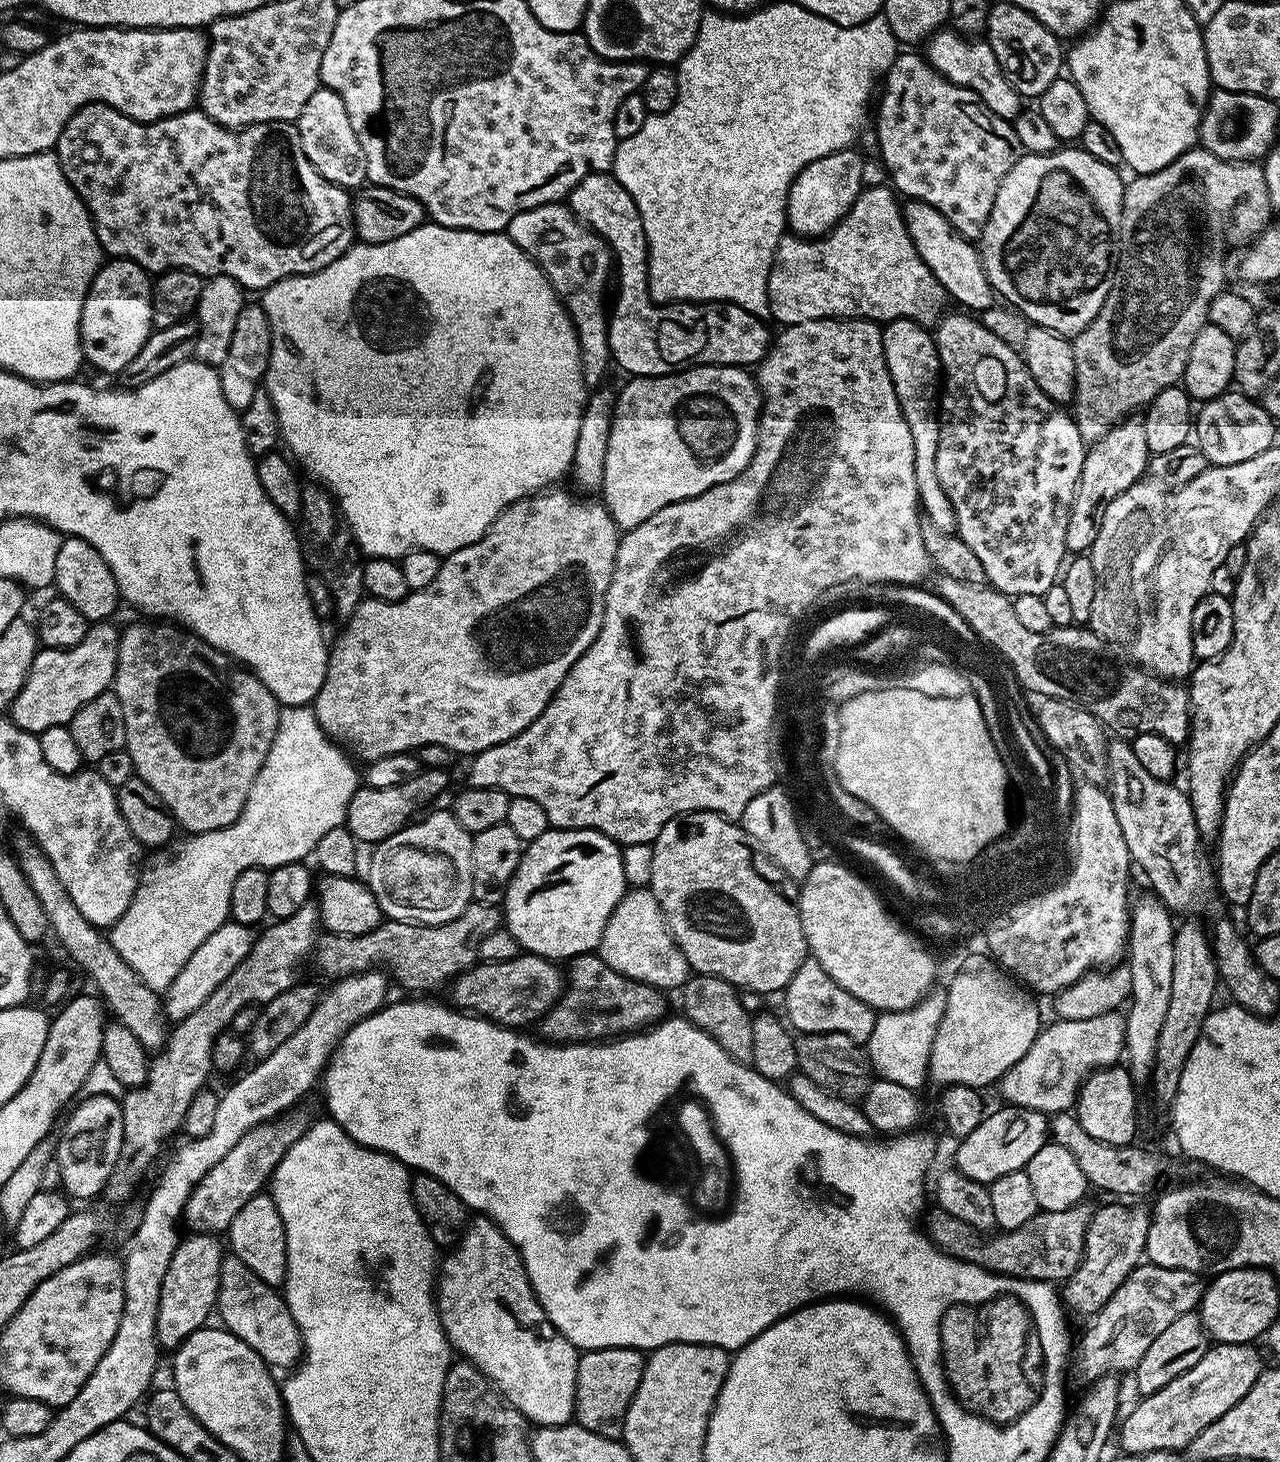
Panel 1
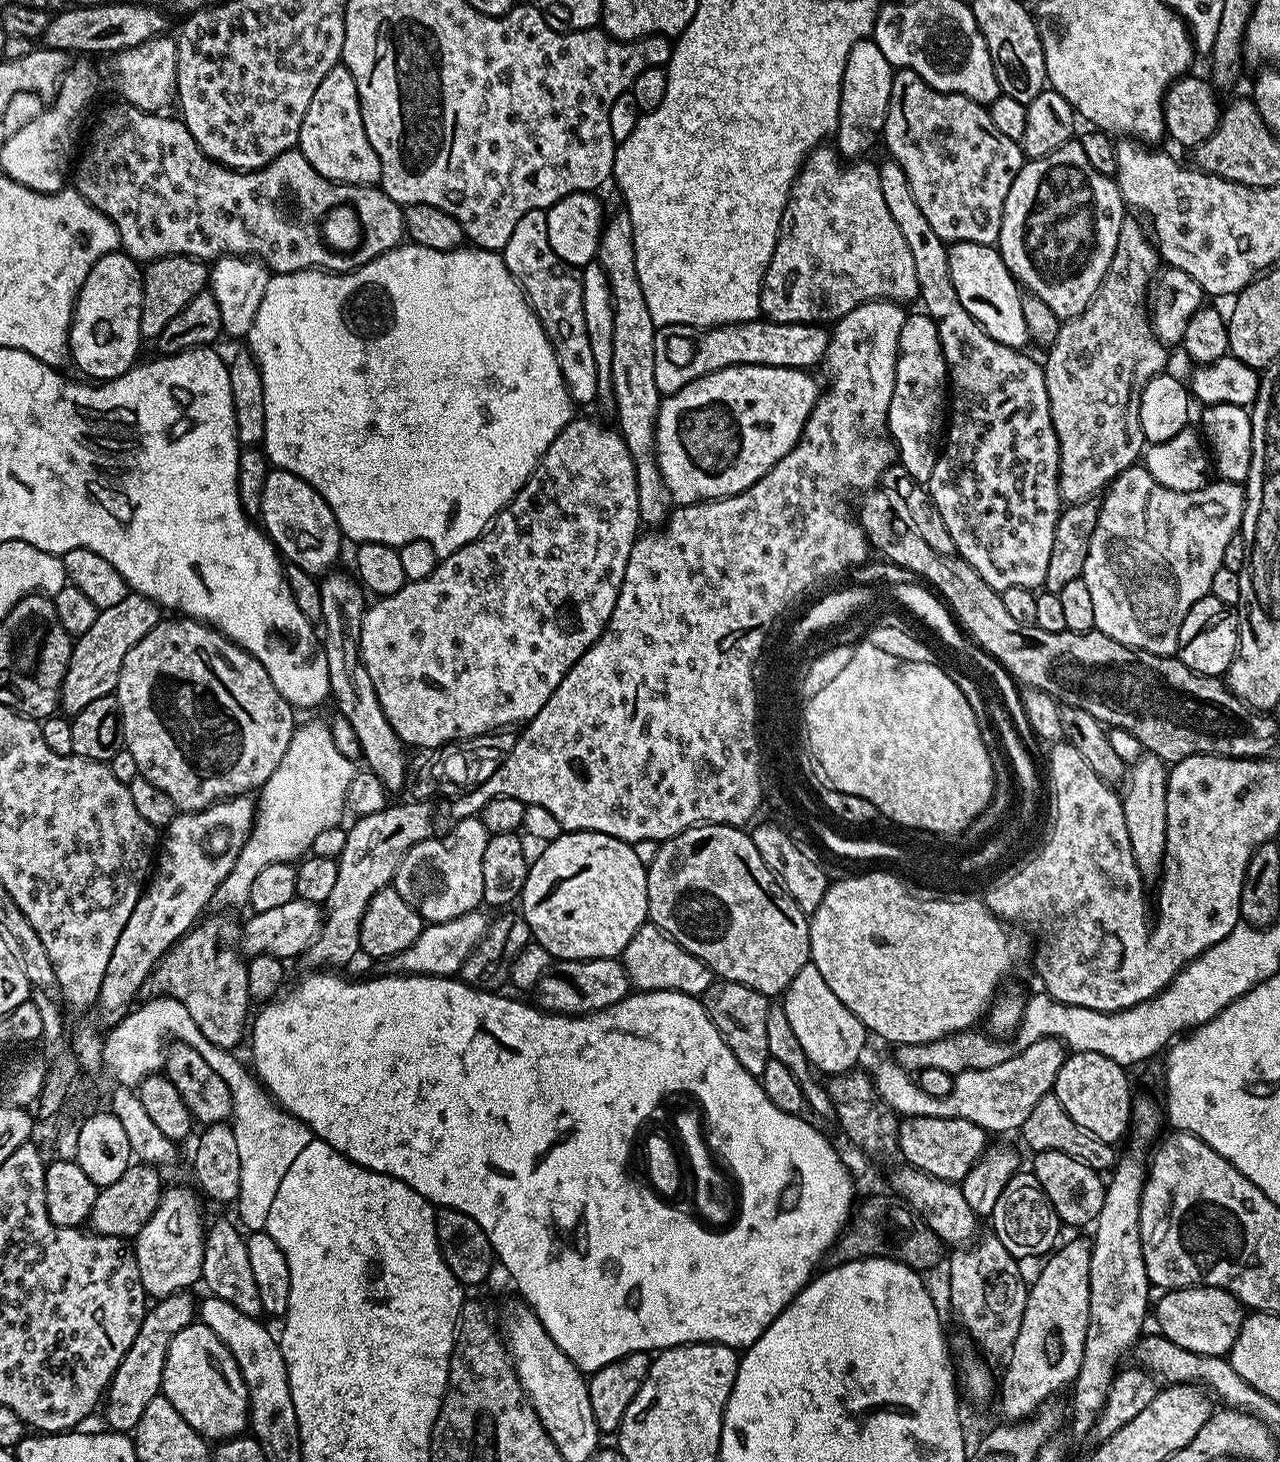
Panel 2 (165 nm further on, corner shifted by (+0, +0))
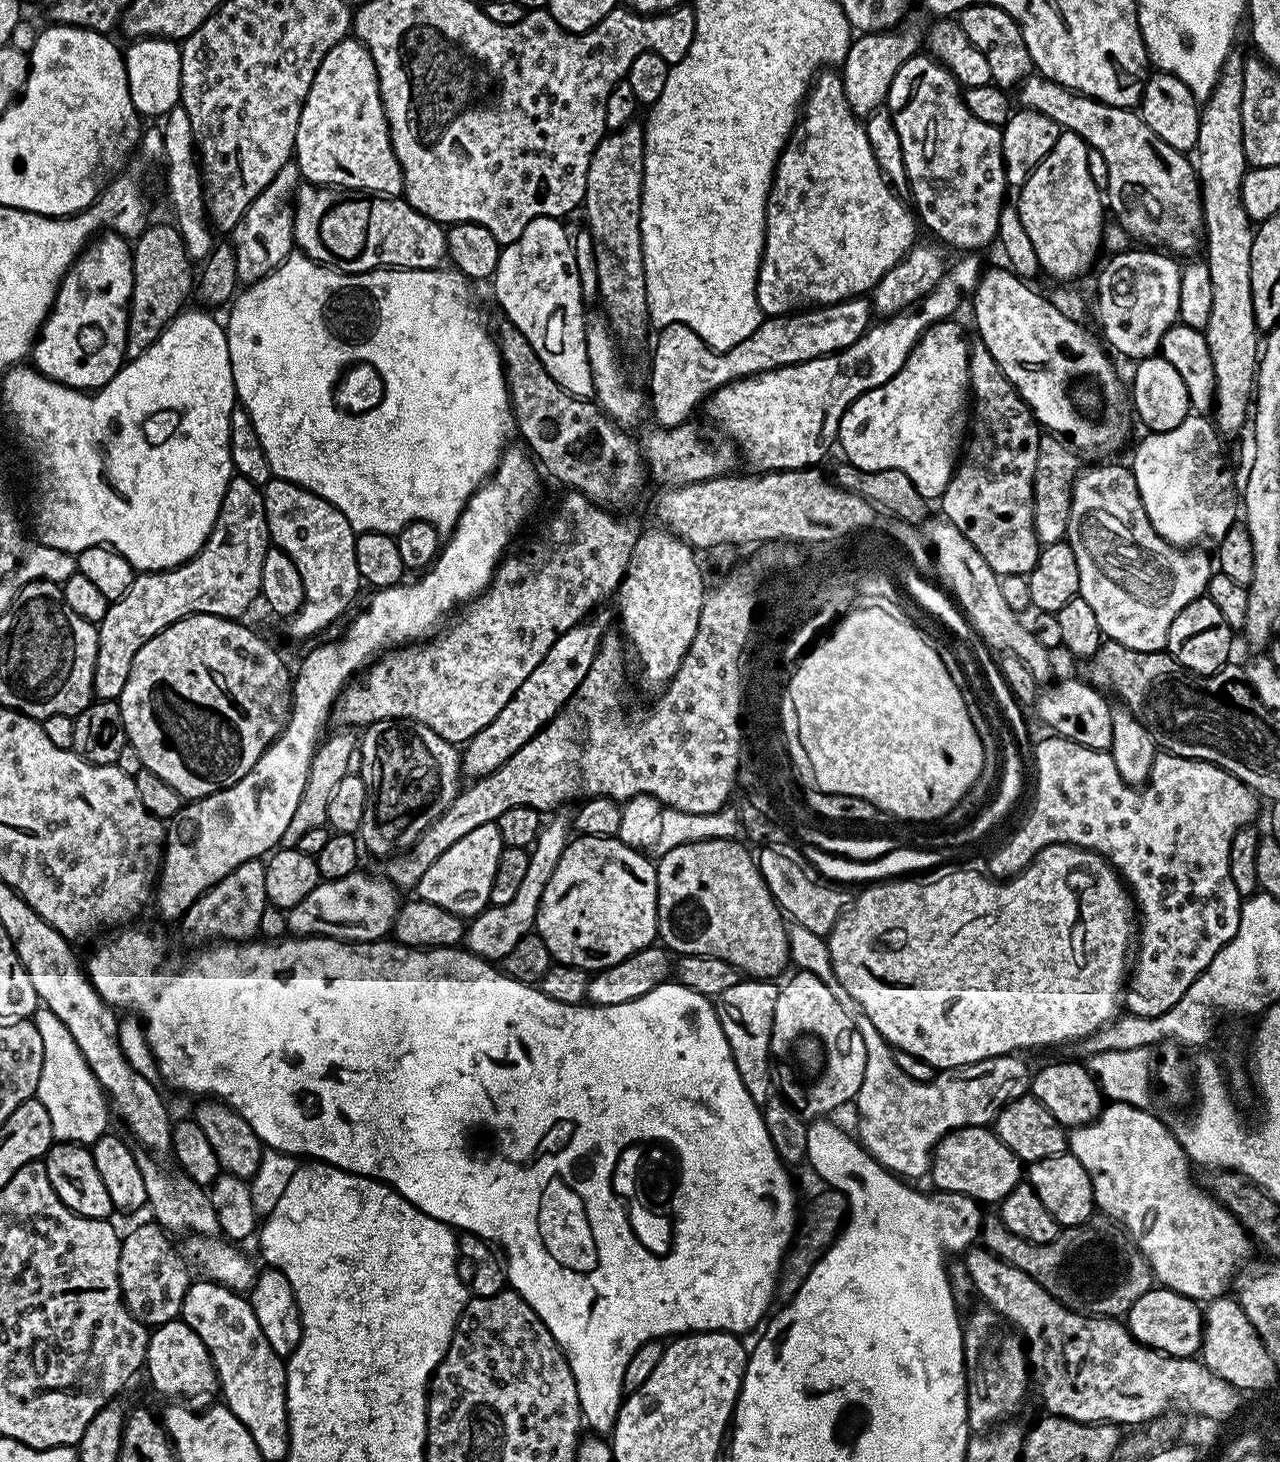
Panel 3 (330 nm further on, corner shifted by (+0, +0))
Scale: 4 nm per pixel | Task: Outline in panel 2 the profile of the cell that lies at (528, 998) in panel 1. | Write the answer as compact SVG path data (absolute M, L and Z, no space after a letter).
M619 959L562 960L553 963L551 970L536 983L534 995L535 1003L545 1012L558 1012L562 1016L588 1016L625 1000L630 995L630 985Z

